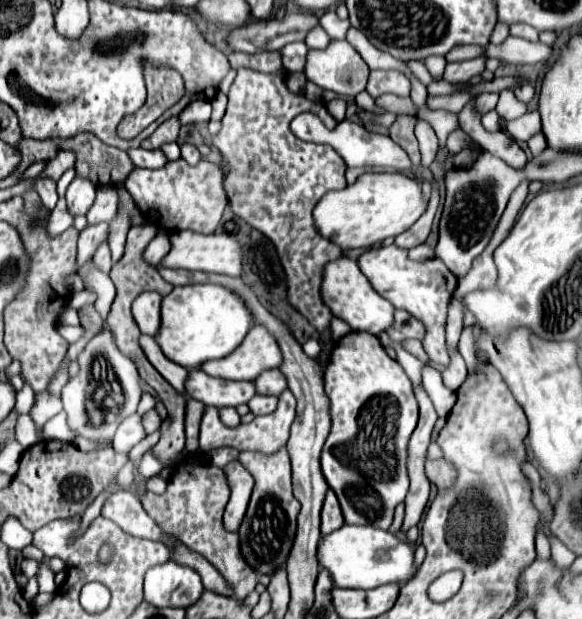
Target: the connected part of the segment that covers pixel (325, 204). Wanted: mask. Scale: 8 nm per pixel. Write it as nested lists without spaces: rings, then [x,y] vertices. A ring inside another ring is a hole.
[[[365,173],[355,185],[347,185],[343,191],[331,191],[317,203],[315,225],[321,235],[339,243],[345,251],[357,247],[369,249],[387,237],[397,237],[407,231],[425,211],[427,201],[415,177],[403,173]]]

